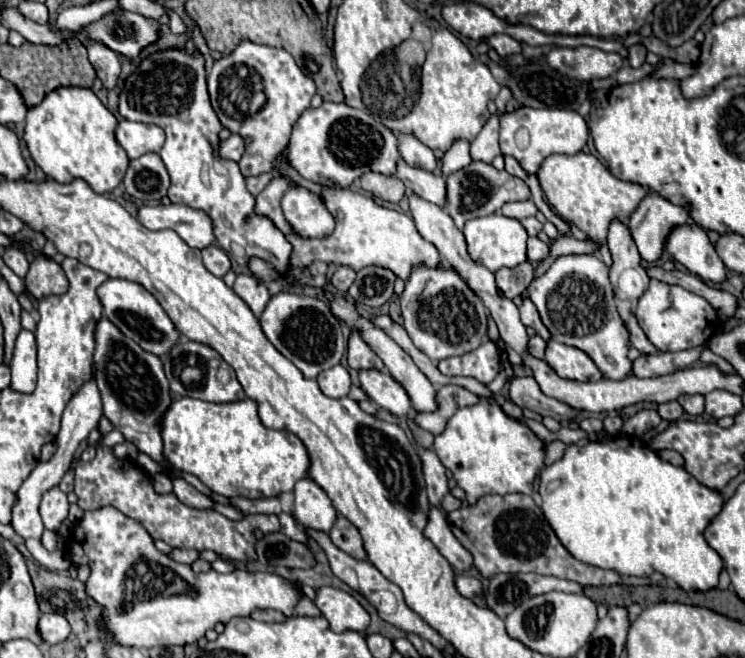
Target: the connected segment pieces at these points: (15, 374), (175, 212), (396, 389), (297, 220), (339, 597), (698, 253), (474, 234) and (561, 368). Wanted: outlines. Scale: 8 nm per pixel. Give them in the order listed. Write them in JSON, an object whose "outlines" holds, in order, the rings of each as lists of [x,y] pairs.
{"outlines":[[[[22,329],[16,337],[14,355],[10,361],[12,389],[20,393],[32,393],[36,385],[36,337],[32,331]]],[[[156,205],[140,207],[138,221],[152,231],[172,229],[176,231],[190,247],[204,249],[214,243],[214,233],[210,229],[210,217],[198,209],[186,205]]],[[[376,369],[360,371],[360,387],[370,401],[374,401],[396,417],[406,419],[412,413],[412,405],[406,397],[406,391],[390,377],[390,373],[382,373]]],[[[292,187],[284,197],[282,197],[282,211],[286,221],[304,237],[326,237],[334,231],[334,217],[330,215],[330,211],[322,205],[320,197],[312,191],[308,191],[306,187]]],[[[322,587],[316,595],[316,605],[328,619],[334,633],[366,631],[370,625],[368,611],[346,591],[334,587]]],[[[694,225],[672,227],[664,241],[664,249],[686,269],[704,281],[722,283],[726,279],[726,269],[718,257],[714,245],[710,243],[706,231]]],[[[494,213],[490,217],[478,217],[470,219],[464,225],[464,237],[468,245],[468,255],[474,263],[484,265],[492,273],[496,273],[502,267],[516,267],[526,261],[526,229],[518,219],[504,217],[500,213]]],[[[558,341],[548,343],[544,361],[564,379],[574,379],[574,381],[602,379],[600,369],[584,351],[564,345],[564,343],[558,343]]]]}

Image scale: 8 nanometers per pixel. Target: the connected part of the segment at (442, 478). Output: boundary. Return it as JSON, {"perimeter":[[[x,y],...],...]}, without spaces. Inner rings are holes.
{"perimeter":[[[432,449],[422,451],[422,465],[424,465],[424,477],[426,477],[426,489],[428,489],[430,503],[442,509],[442,499],[448,493],[446,469]]]}

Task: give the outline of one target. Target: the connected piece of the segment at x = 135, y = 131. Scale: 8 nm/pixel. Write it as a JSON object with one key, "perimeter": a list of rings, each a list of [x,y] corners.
{"perimeter":[[[126,119],[118,123],[116,139],[130,159],[138,159],[146,153],[160,153],[164,145],[162,129],[158,129],[156,125],[144,125]]]}

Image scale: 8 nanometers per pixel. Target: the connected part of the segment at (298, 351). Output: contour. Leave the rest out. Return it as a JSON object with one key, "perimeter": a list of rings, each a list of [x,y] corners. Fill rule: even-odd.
{"perimeter":[[[282,291],[272,295],[266,309],[258,317],[260,327],[268,341],[290,359],[306,379],[314,379],[320,371],[326,371],[340,363],[346,353],[346,339],[340,329],[338,317],[330,311],[330,305],[324,299],[308,297],[302,293]]]}

